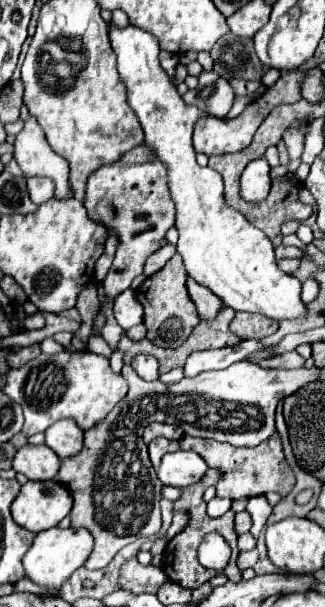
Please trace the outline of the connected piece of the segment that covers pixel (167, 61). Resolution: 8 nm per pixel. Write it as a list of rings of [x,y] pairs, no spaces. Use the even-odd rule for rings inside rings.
[[[161,50],[159,54],[159,60],[161,67],[166,71],[166,73],[171,77],[171,80],[174,82],[176,67],[179,63],[178,57],[175,54],[170,54],[167,51]]]

